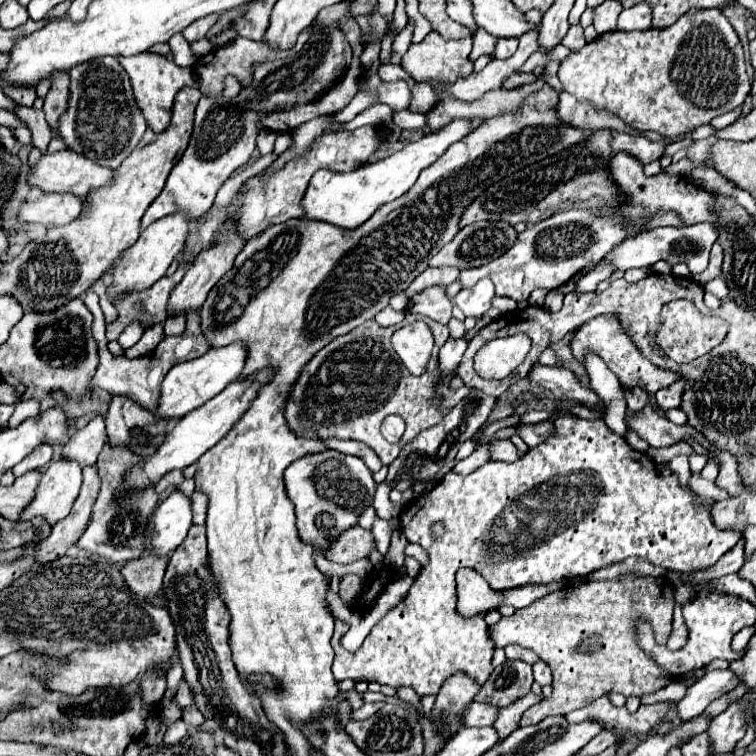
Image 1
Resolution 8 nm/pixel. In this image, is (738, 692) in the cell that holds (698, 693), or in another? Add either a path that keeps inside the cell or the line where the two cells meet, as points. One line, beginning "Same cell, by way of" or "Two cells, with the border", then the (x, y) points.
Two cells, with the border (702, 714), (704, 710), (714, 700), (722, 697), (723, 695), (726, 695), (728, 692), (735, 689), (739, 684)

